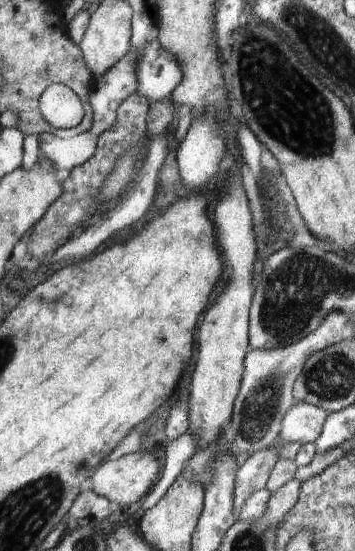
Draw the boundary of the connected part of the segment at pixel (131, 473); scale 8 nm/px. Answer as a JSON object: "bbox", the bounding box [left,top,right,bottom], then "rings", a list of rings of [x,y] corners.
{"bbox":[92,449,161,507],"rings":[[[140,449],[119,459],[108,460],[100,464],[92,474],[92,483],[94,483],[92,490],[117,503],[120,507],[130,505],[151,491],[152,485],[155,485],[161,476],[161,470],[159,462],[152,452]]]}

